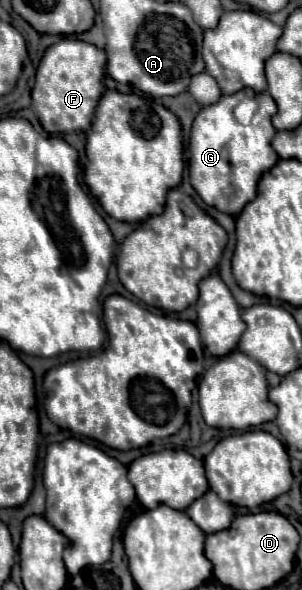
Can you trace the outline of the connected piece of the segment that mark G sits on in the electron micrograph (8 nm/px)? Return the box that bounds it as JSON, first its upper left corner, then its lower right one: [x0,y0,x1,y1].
[190,88,278,216]

